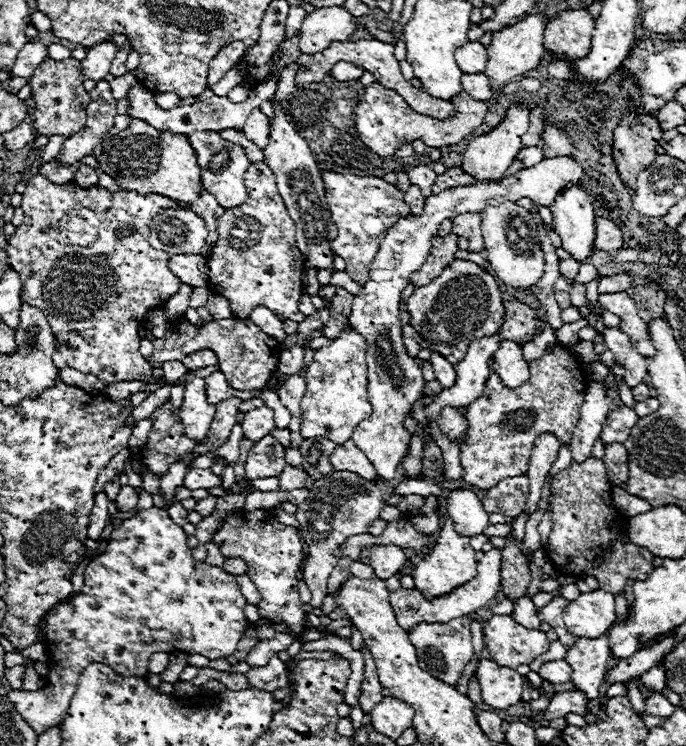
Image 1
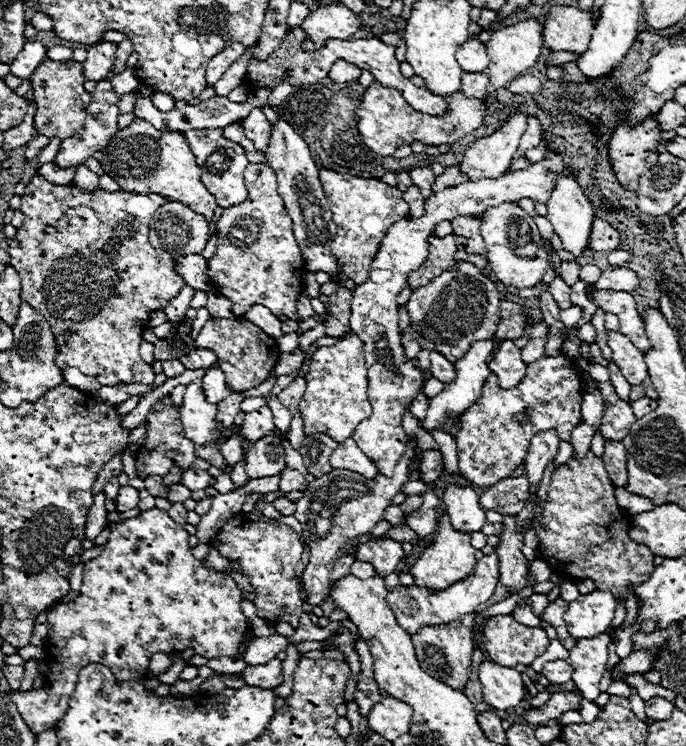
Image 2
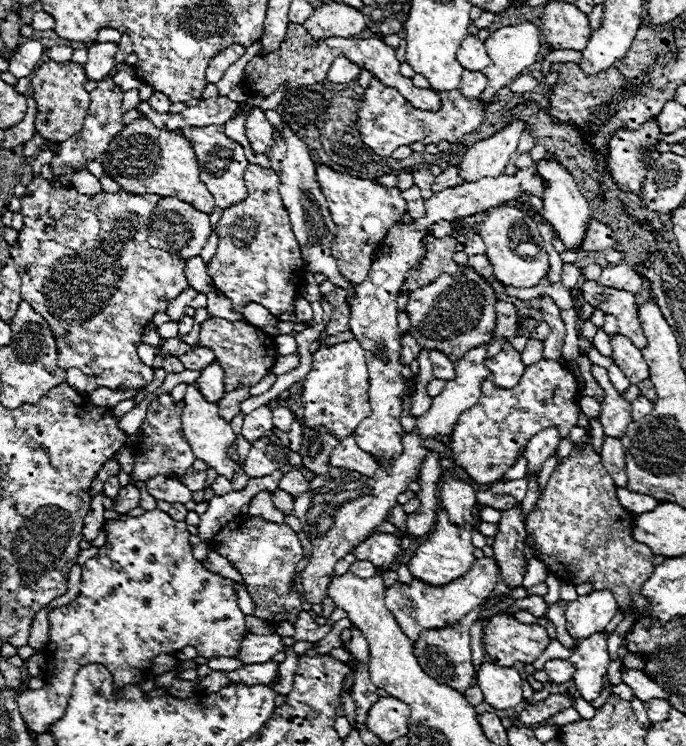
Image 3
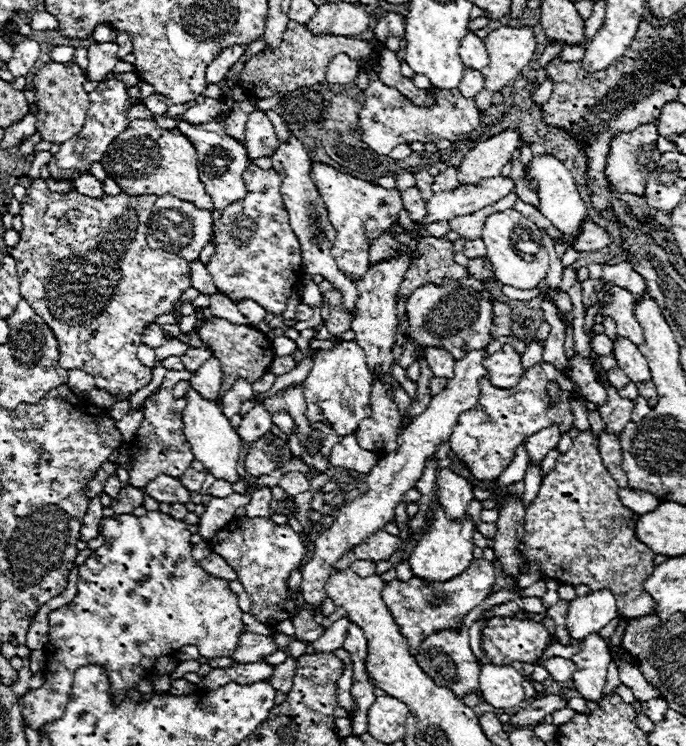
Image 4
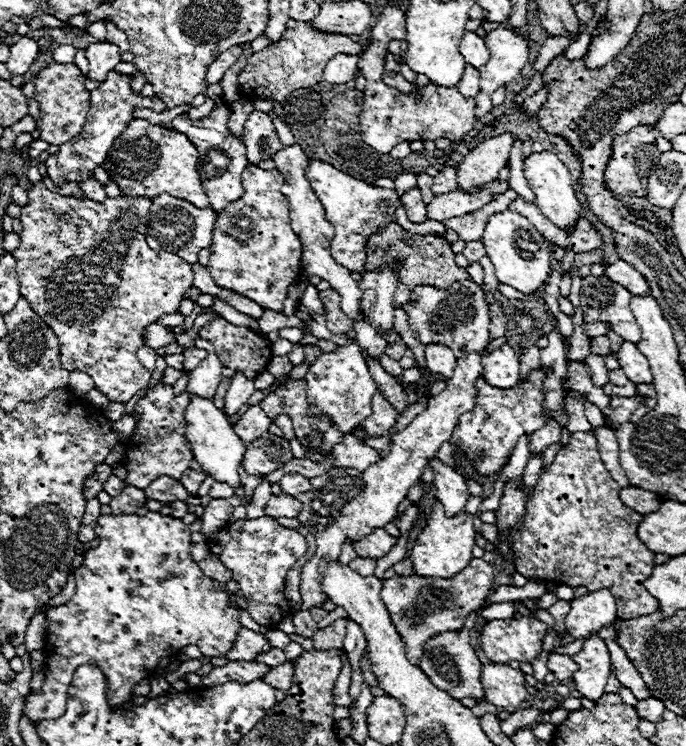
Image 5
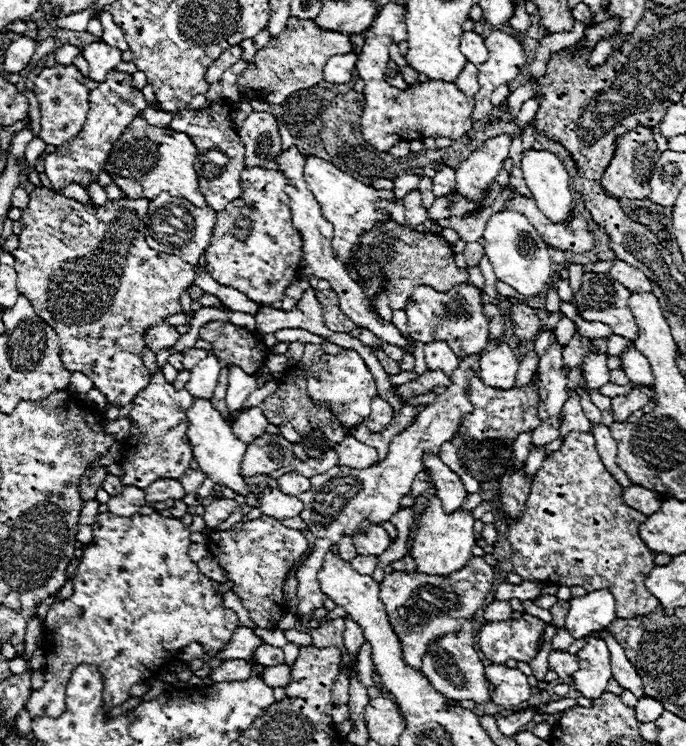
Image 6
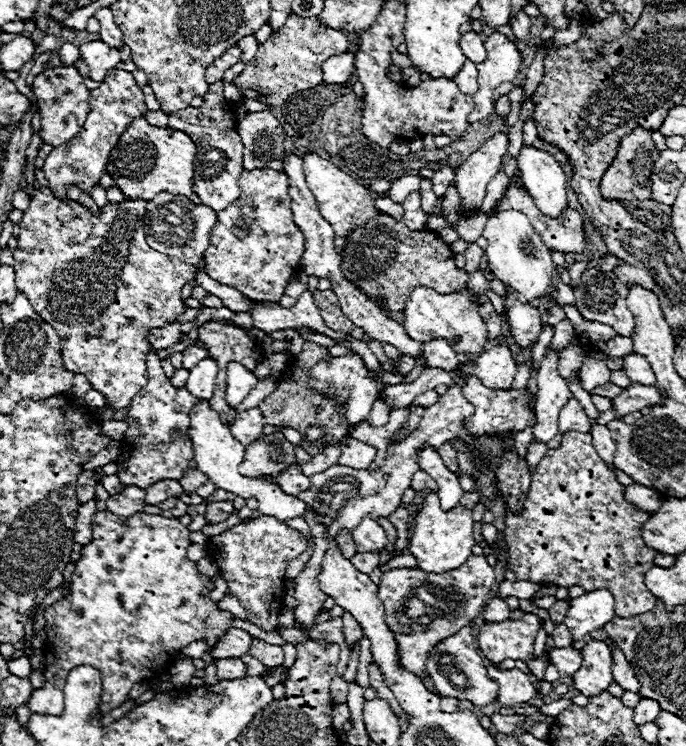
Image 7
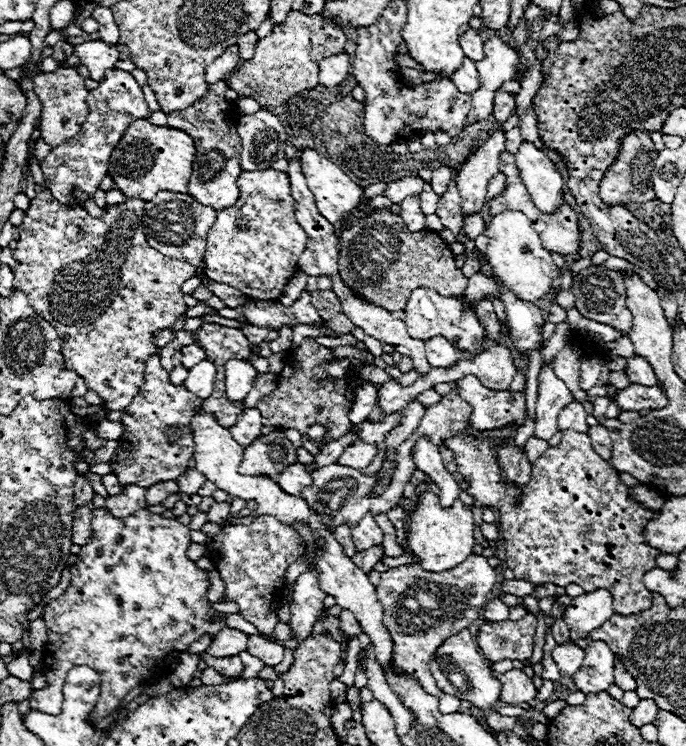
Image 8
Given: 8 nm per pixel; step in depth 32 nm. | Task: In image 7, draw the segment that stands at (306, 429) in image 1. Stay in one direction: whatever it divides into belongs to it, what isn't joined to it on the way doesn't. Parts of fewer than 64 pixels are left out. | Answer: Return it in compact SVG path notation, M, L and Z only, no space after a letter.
M354 352L344 354L344 356L328 356L328 360L322 360L320 364L312 366L308 386L328 398L336 396L344 404L342 412L344 412L344 418L348 420L350 426L356 426L362 420L366 420L366 416L372 410L372 402L378 398L376 382L368 376L368 368L364 366L362 358Z

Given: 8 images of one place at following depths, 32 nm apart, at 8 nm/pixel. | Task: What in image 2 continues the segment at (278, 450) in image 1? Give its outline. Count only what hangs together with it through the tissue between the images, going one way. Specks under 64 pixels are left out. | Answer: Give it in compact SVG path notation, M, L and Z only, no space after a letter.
M264 436L252 444L246 454L246 476L264 478L276 476L284 470L284 446L276 436Z

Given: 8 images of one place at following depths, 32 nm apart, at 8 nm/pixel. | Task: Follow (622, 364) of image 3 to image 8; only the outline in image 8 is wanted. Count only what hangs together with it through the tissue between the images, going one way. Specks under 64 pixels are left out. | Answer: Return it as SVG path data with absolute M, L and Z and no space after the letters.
M642 356L626 358L626 376L630 378L632 384L640 384L640 386L656 386L658 384L652 366Z

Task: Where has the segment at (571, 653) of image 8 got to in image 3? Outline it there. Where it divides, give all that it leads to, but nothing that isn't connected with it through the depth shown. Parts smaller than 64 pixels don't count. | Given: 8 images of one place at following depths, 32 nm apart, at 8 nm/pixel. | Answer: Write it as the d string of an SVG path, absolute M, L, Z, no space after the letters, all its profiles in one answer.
M548 660L544 664L544 672L548 674L548 680L550 682L556 682L556 684L564 684L568 680L572 680L572 674L574 674L574 666L568 662L568 660Z

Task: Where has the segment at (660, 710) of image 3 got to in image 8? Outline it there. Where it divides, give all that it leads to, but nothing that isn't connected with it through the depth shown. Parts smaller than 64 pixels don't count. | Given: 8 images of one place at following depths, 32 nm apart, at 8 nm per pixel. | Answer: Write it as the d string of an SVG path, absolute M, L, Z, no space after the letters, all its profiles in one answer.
M640 700L640 704L634 708L630 720L632 720L632 724L636 724L640 728L644 724L654 722L656 716L658 716L658 712L660 712L660 708L656 706L656 702L652 702L652 700Z

